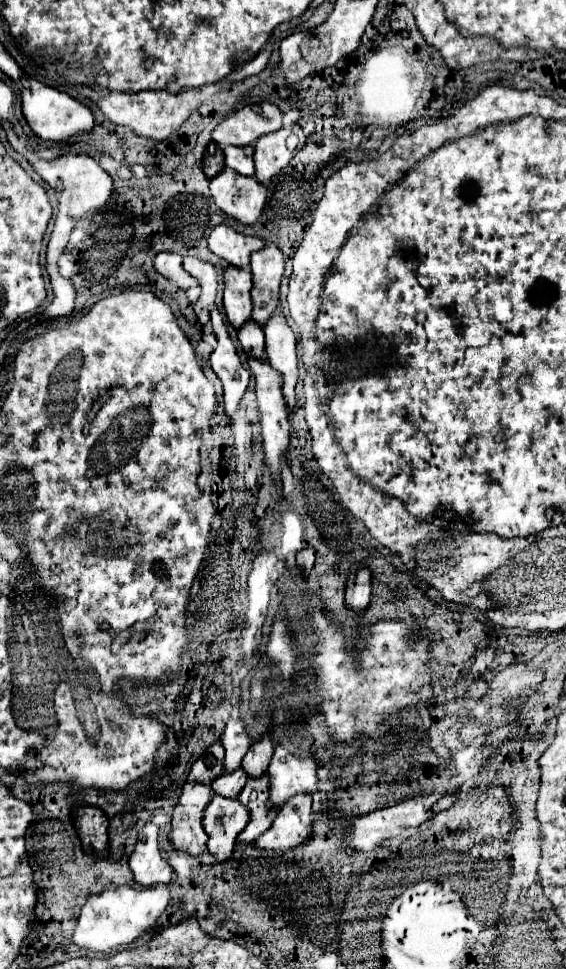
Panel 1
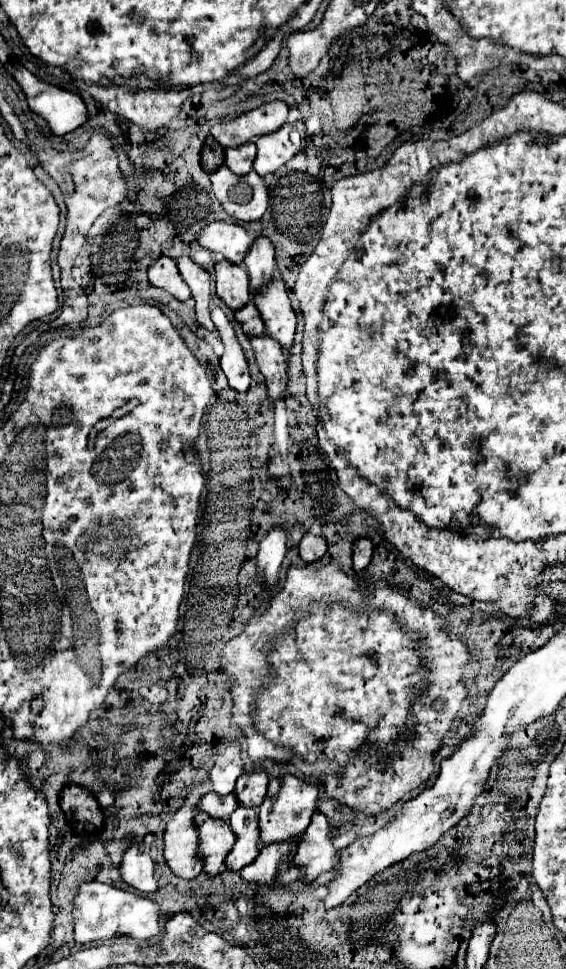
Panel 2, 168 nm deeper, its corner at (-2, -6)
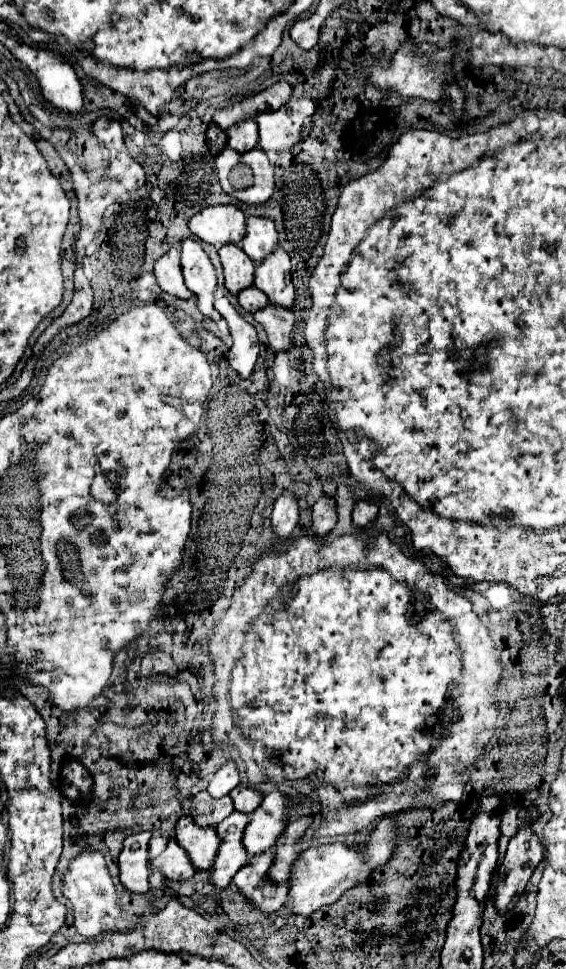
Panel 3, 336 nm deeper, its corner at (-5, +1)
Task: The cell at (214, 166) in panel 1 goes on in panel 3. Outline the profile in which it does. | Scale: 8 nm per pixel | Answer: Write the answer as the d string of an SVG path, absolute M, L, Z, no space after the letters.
M211 123L207 129L207 145L209 145L211 155L219 155L221 149L227 147L227 133Z

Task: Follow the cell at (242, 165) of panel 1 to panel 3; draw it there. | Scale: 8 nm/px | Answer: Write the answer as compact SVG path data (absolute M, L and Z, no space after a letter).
M245 121L245 125L237 125L237 129L227 131L229 137L229 147L235 149L237 153L249 153L257 147L259 133L257 133L257 123L255 121Z

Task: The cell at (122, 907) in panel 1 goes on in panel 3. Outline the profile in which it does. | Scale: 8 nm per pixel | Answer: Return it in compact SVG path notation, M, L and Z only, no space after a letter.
M85 851L71 861L69 871L63 879L63 895L71 901L73 917L75 917L75 929L83 937L97 937L105 931L113 931L113 929L123 931L127 927L127 921L121 915L117 889L111 881L107 867L103 867L103 855L101 853Z

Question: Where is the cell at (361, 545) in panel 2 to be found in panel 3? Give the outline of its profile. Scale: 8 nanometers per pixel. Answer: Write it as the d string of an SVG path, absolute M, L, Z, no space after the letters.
M357 503L355 509L353 509L353 525L363 529L363 527L369 527L373 521L377 519L377 507L371 505L371 503Z

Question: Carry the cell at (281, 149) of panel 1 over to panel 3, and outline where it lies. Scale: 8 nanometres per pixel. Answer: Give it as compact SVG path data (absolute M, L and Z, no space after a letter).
M307 97L289 99L277 113L261 113L259 125L259 147L265 153L281 153L293 149L301 141L303 121L315 113L315 103Z

